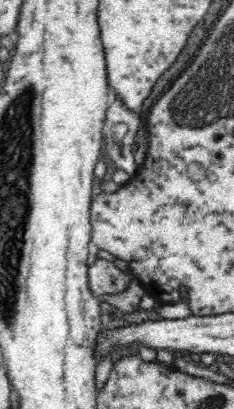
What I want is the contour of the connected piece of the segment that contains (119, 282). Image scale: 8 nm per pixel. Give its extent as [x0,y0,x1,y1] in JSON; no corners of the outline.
[87,258,135,297]

